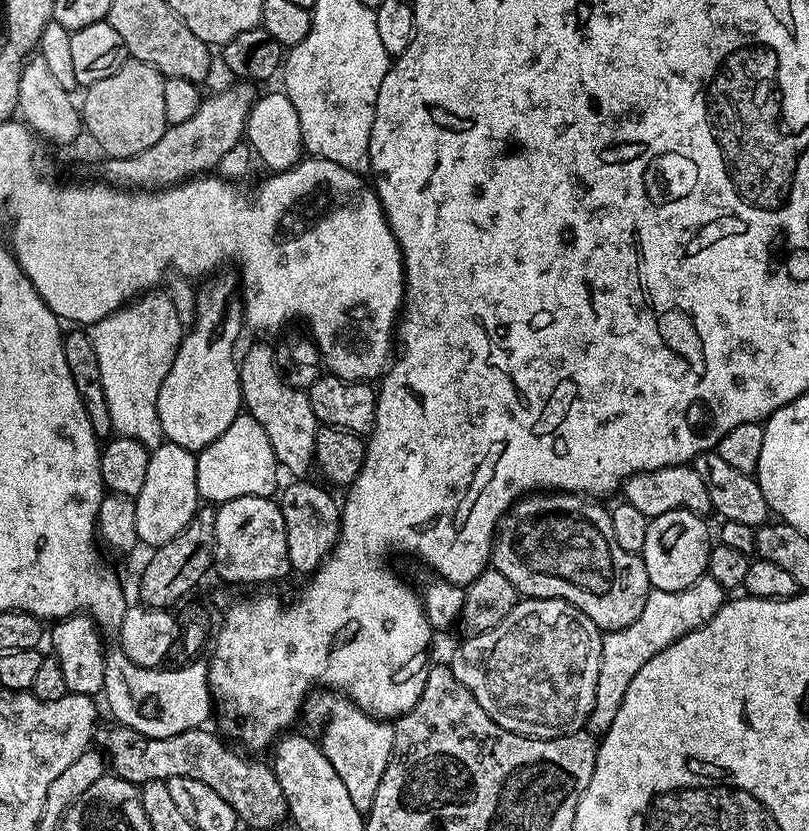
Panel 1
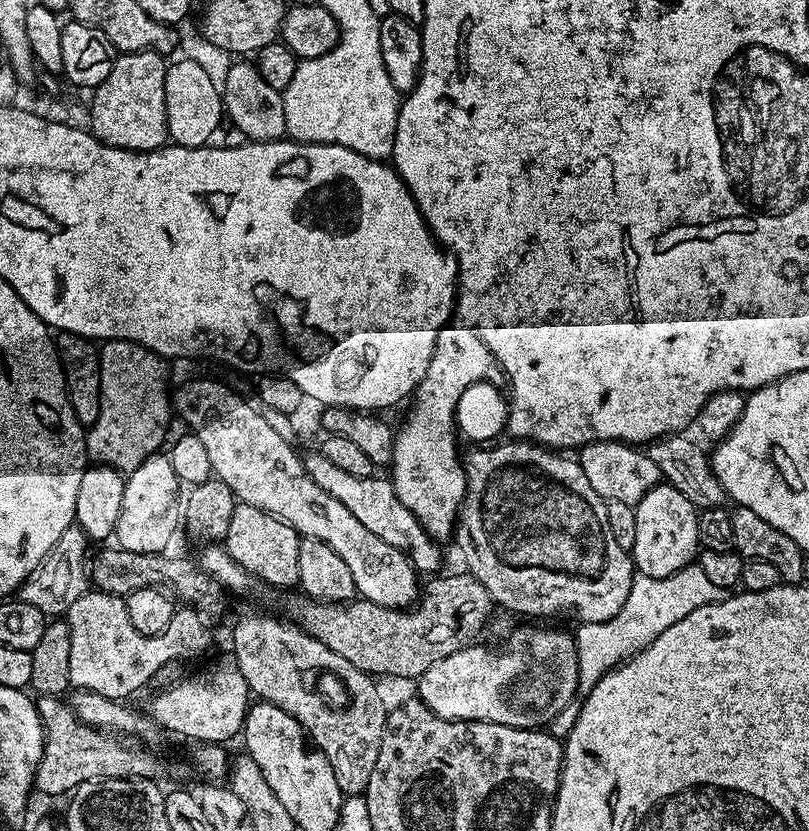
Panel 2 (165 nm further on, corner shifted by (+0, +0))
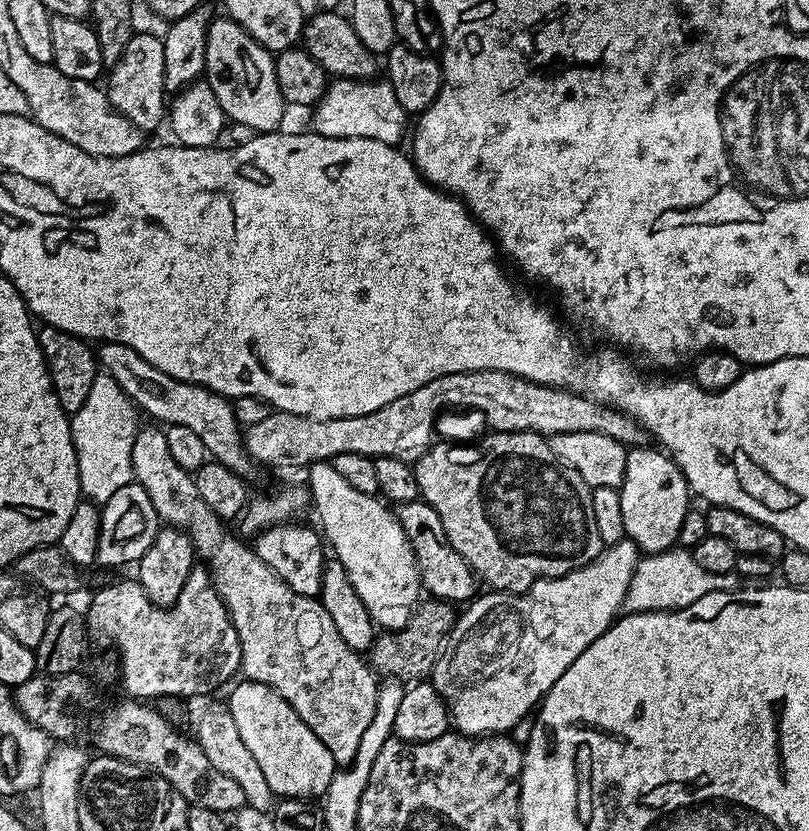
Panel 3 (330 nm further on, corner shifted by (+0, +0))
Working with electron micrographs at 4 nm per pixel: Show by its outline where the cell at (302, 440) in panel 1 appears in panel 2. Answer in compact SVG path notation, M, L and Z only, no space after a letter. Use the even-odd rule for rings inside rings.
M320 450L305 455L303 462L310 478L314 478L314 482L318 482L318 486L322 486L330 498L338 498L338 502L342 502L342 506L346 506L346 510L350 510L350 514L354 514L354 518L358 518L358 522L370 530L370 534L378 534L382 542L394 546L394 550L405 552L411 558L417 573L436 574L441 571L440 563L444 560L444 552L440 548L443 547L418 522L418 518L414 518L414 514L402 506L402 498L398 498L391 479L384 477L383 480L380 474L354 478L354 474L345 474L339 466L333 466Z

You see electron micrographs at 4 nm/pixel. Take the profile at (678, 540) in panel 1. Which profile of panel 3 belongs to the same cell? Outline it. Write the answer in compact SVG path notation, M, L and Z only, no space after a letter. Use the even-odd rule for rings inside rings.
M654 446L633 447L626 458L626 474L618 491L625 537L636 543L641 553L666 552L679 541L682 522L690 510L690 489L671 456Z

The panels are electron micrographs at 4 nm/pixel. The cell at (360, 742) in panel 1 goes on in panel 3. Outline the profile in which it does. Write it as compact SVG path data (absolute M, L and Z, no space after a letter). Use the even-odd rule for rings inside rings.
M152 426L156 428L141 427L136 434L136 441L132 447L132 474L135 483L140 484L149 495L150 502L153 503L154 510L157 512L159 519L163 521L169 528L177 528L180 532L185 532L190 538L193 547L196 548L197 557L206 565L208 575L212 577L212 585L218 590L218 594L224 599L224 605L228 607L228 611L232 613L232 621L234 622L234 630L238 630L238 638L240 639L240 672L244 680L253 680L259 684L270 686L279 694L280 697L298 714L298 718L302 718L302 722L306 722L306 726L310 726L310 730L314 730L314 734L318 734L318 738L322 742L322 746L326 746L326 750L330 750L330 754L334 758L337 766L349 764L354 758L354 754L358 754L358 746L362 743L362 734L366 730L366 726L370 726L370 718L374 718L374 710L376 709L376 690L378 687L378 676L375 671L366 663L365 657L361 653L350 650L350 646L346 646L346 642L342 642L342 637L338 634L334 622L330 618L330 614L326 614L326 610L321 606L319 599L311 596L303 596L294 590L290 590L290 586L286 586L286 582L282 582L282 578L278 578L278 574L274 574L274 570L270 570L270 566L266 566L266 562L262 562L262 558L256 556L255 551L251 547L248 548L240 541L235 540L230 533L227 532L225 521L214 515L210 510L210 506L206 506L202 494L198 494L198 486L196 485L193 473L187 472L178 463L174 462L173 455L167 445L165 429L160 426Z

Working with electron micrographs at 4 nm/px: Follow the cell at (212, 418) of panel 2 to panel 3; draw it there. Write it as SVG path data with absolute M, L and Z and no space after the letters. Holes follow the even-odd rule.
M101 343L98 348L98 364L106 375L114 378L118 386L122 386L122 390L130 397L137 409L144 411L145 408L156 419L153 421L164 426L177 424L190 427L195 434L198 434L205 453L215 463L241 474L247 473L250 457L244 451L242 432L235 420L232 405L225 397L197 384L170 378L170 374L162 374L162 370L150 366L146 358L134 354L130 346Z

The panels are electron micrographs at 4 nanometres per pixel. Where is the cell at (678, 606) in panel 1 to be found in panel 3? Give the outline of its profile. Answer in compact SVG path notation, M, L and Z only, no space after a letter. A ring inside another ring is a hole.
M673 546L666 552L641 555L638 566L630 578L624 608L629 613L673 612L698 602L698 598L706 598L706 594L711 592L737 591L736 580L738 581L736 572L709 574L707 570L702 570L702 566L698 566L698 562L694 562L689 549Z

